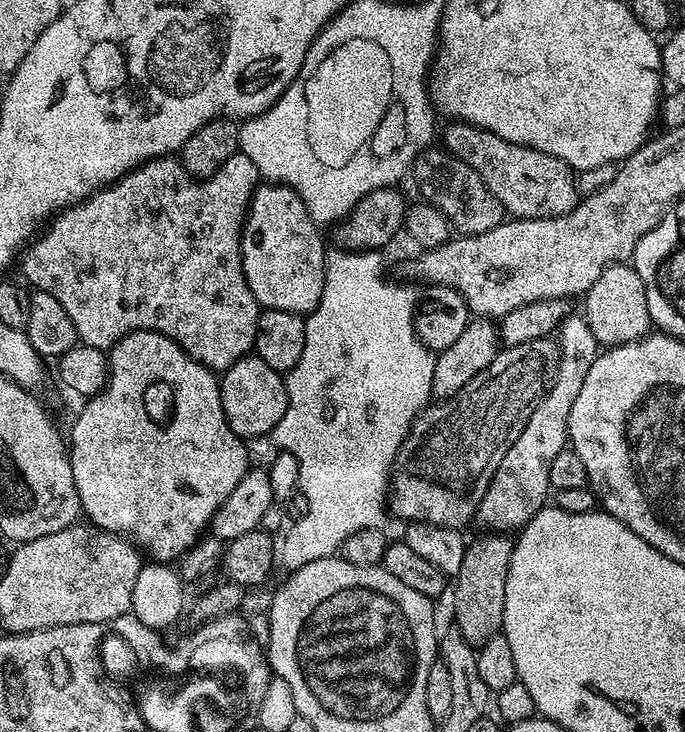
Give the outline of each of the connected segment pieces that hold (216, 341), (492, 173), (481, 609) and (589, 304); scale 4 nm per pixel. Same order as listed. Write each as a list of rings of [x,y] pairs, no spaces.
[[[237,150],[235,154],[207,180],[197,180],[179,159],[172,156],[161,156],[154,160],[148,160],[139,168],[133,168],[120,179],[106,188],[93,192],[84,200],[65,208],[53,215],[47,221],[46,227],[27,245],[23,253],[24,276],[23,279],[35,291],[54,294],[58,302],[70,314],[70,322],[74,322],[76,339],[79,343],[95,348],[110,350],[123,336],[129,332],[161,332],[170,337],[176,345],[186,354],[193,356],[199,364],[205,364],[217,374],[222,374],[234,362],[249,355],[256,343],[256,323],[261,314],[259,302],[254,298],[250,286],[246,282],[246,274],[242,270],[242,254],[240,253],[240,234],[244,230],[244,218],[248,214],[248,206],[252,202],[252,193],[261,183],[262,177],[258,166],[246,158],[246,154]]]
[[[448,122],[444,128],[443,147],[466,166],[470,166],[486,182],[490,194],[502,202],[509,217],[522,220],[545,220],[574,210],[578,203],[573,169],[566,162],[533,148],[518,146],[482,130],[476,124]]]
[[[480,534],[476,541],[469,543],[465,547],[464,553],[462,554],[462,566],[458,570],[458,574],[454,577],[453,586],[450,588],[450,596],[452,592],[452,616],[456,619],[456,624],[454,624],[455,631],[458,631],[462,634],[462,638],[466,638],[466,642],[473,646],[479,646],[486,642],[486,638],[497,635],[504,627],[504,599],[506,598],[506,574],[510,570],[510,558],[512,557],[512,550],[514,547],[514,540],[511,535],[508,534]]]
[[[617,262],[599,275],[594,286],[585,293],[582,315],[594,333],[594,338],[603,347],[616,347],[630,341],[644,339],[651,331],[649,306],[646,304],[646,290],[642,278],[632,265]]]

